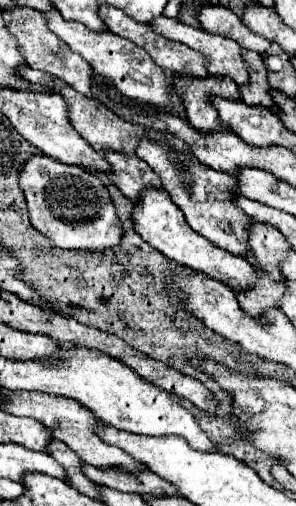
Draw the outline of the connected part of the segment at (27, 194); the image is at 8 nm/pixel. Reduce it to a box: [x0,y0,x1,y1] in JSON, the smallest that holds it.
[19,155,123,251]

